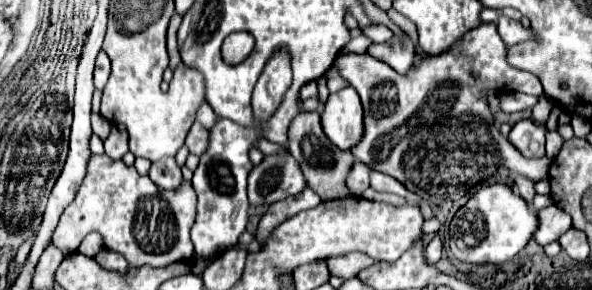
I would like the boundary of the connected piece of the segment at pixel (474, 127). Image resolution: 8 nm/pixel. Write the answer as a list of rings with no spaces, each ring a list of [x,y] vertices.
[[[493,23],[467,31],[443,55],[423,57],[407,75],[399,75],[367,53],[339,55],[335,65],[359,93],[365,113],[365,135],[351,149],[353,157],[373,171],[395,177],[411,193],[429,199],[433,205],[461,199],[473,185],[497,175],[499,169],[521,167],[521,173],[533,181],[547,177],[551,159],[545,155],[539,159],[521,157],[495,127],[495,117],[483,103],[483,91],[493,89],[499,93],[521,91],[535,97],[543,93],[535,75],[511,67],[505,57],[507,47]]]

